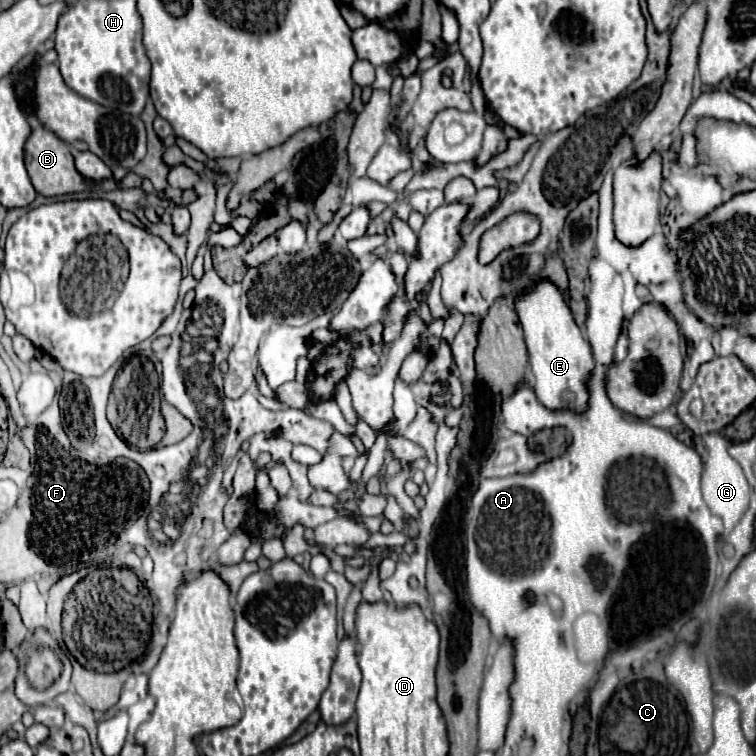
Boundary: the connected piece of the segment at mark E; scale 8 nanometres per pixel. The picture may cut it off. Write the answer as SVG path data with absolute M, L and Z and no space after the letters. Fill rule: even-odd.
M548 278L524 288L516 296L516 312L524 330L524 340L530 356L530 368L534 374L534 390L538 400L552 410L562 408L562 398L566 392L574 396L572 408L586 410L588 392L584 382L594 368L592 350L588 340L582 336L582 330L572 318L572 312L566 304L564 292Z

